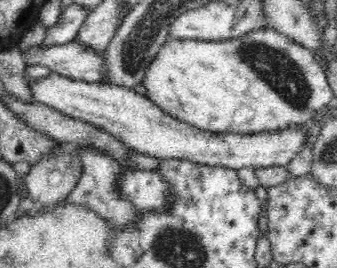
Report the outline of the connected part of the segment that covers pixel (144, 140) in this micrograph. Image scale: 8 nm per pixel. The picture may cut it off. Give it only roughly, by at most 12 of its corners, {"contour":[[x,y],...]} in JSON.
{"contour":[[53,71],[32,99],[133,151],[233,170],[286,166],[309,125],[215,134],[133,88]]}

